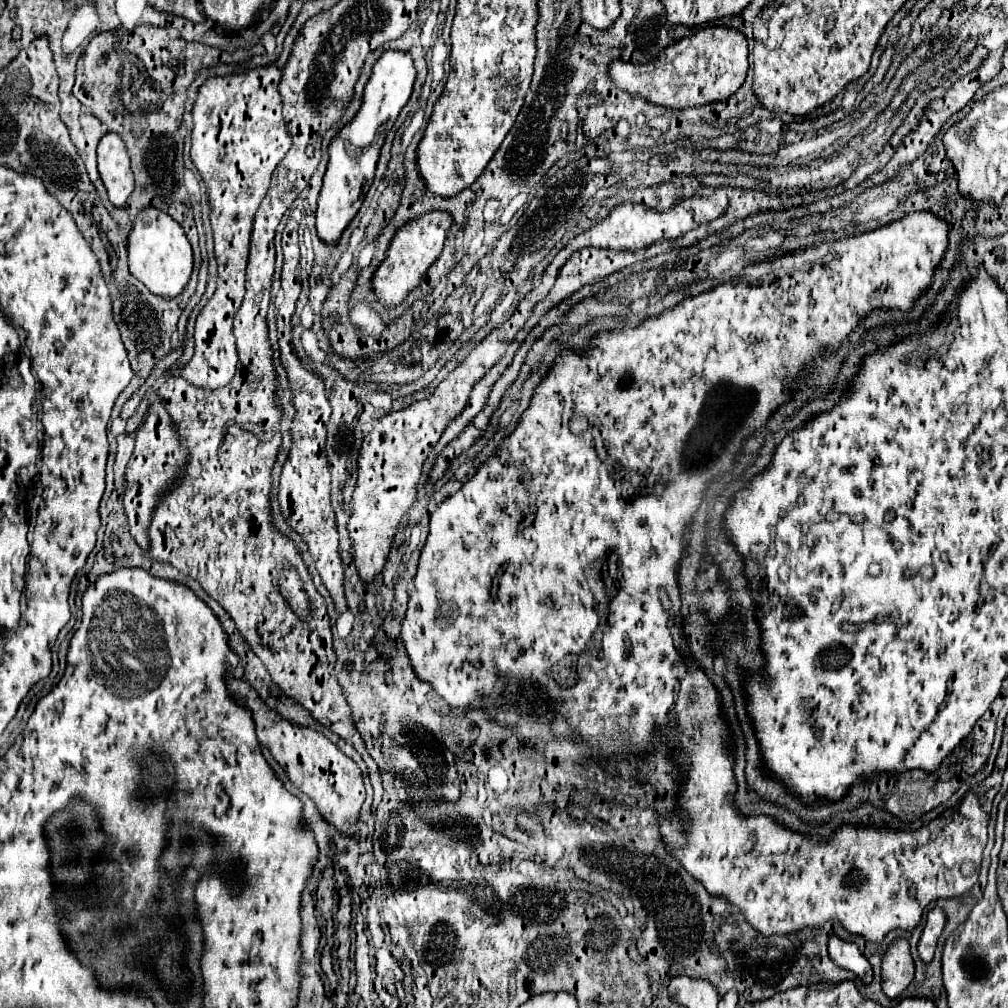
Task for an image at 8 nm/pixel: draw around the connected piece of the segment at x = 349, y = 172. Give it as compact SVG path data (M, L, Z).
M384 51L372 69L372 77L364 91L364 103L358 115L336 135L330 145L328 171L324 175L324 185L318 199L316 211L316 231L324 243L336 245L358 213L366 191L374 181L374 171L378 165L380 149L384 145L388 129L392 129L402 107L408 103L416 79L414 59L406 51Z

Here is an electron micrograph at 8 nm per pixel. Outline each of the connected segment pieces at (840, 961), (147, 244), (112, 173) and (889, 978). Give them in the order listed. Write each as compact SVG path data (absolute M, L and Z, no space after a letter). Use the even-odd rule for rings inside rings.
M832 935L828 951L830 951L832 961L838 967L856 973L862 979L862 983L872 983L872 967L870 967L868 959L860 953L860 949L854 943L846 943L840 937Z
M154 207L142 209L134 221L134 227L128 237L128 263L130 273L138 281L142 281L154 295L160 297L180 295L188 285L194 267L192 247L186 239L186 233L170 215Z
M106 133L98 145L98 171L112 205L124 207L134 191L130 155L118 133Z
M894 939L882 957L882 991L896 999L914 979L914 961L906 939Z

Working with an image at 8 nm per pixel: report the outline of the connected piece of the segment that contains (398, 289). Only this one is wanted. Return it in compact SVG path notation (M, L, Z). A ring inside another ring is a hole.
M432 211L432 213L420 215L418 219L412 219L402 229L398 229L396 237L392 239L392 243L386 251L386 259L382 261L382 265L378 267L378 271L372 279L374 291L384 305L400 303L408 295L408 291L420 283L422 275L426 275L428 267L442 253L442 245L444 245L446 233L450 229L450 223L452 223L452 217L448 213Z

